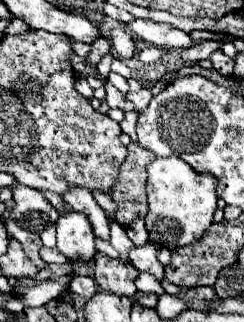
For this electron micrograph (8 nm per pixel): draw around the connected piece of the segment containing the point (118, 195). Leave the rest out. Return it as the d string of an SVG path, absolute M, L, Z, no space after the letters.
M140 144L128 146L128 158L120 168L116 186L112 188L112 200L118 204L116 220L128 226L134 216L146 216L146 166L156 156L144 150Z

